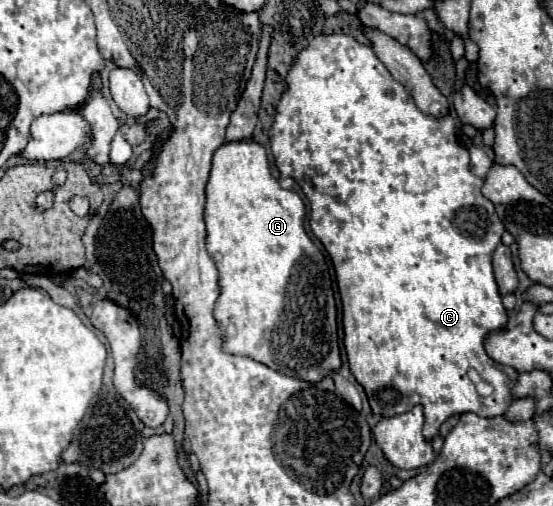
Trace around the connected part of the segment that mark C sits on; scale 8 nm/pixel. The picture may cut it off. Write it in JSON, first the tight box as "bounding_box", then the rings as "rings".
{"bounding_box":[269,34,517,438],"rings":[[[319,34],[315,36],[307,48],[303,48],[291,62],[291,68],[285,76],[287,88],[281,94],[277,104],[277,114],[273,126],[269,130],[271,152],[275,156],[275,164],[281,172],[281,178],[293,178],[311,206],[311,230],[321,240],[325,250],[331,256],[335,274],[337,274],[337,288],[343,306],[343,344],[349,360],[349,370],[355,380],[363,386],[371,410],[379,416],[397,416],[411,410],[415,404],[421,404],[425,410],[425,436],[433,438],[439,426],[453,414],[475,412],[479,416],[497,416],[503,414],[511,398],[511,388],[517,380],[517,372],[509,366],[495,364],[483,348],[483,338],[489,330],[503,328],[507,322],[507,310],[501,304],[501,296],[493,278],[491,268],[491,254],[501,242],[501,234],[505,232],[499,216],[495,214],[493,204],[481,196],[483,180],[477,178],[469,170],[469,152],[465,146],[457,142],[457,128],[451,114],[443,118],[435,118],[431,114],[423,114],[417,104],[413,102],[411,94],[405,90],[403,84],[391,78],[387,68],[379,62],[375,52],[357,42],[349,34]]]}

